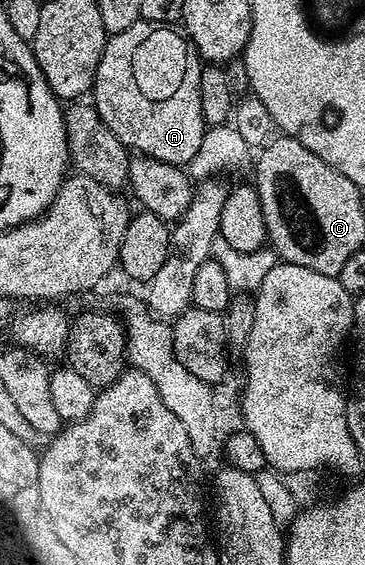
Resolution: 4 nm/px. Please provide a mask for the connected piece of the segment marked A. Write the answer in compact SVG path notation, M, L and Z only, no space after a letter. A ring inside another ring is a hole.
M140 21L110 36L97 65L93 106L124 147L157 161L187 165L200 148L205 132L201 117L201 73L204 64L194 43L182 30L175 29L171 25Z

